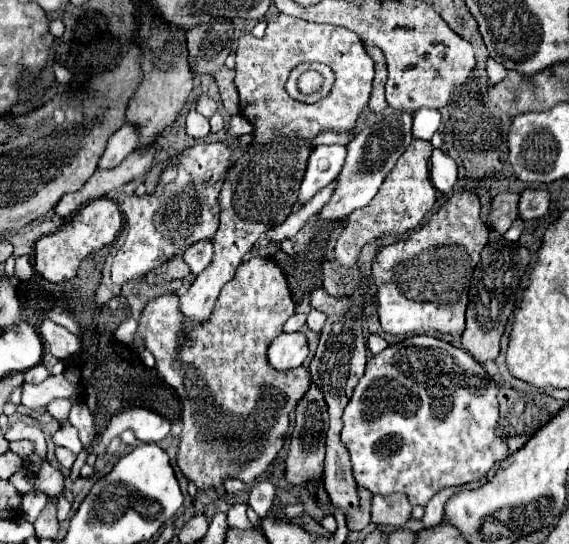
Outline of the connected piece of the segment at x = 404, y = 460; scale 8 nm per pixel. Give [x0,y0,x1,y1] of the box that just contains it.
[341,336,507,506]

